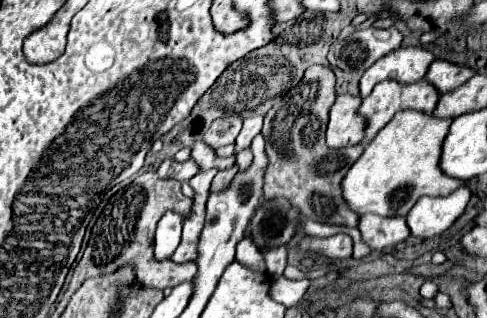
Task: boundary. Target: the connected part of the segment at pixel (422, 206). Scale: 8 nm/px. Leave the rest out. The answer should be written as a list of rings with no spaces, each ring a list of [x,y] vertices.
[[[468,185],[458,187],[446,197],[420,197],[406,215],[412,235],[422,239],[440,235],[464,213],[470,197]]]

